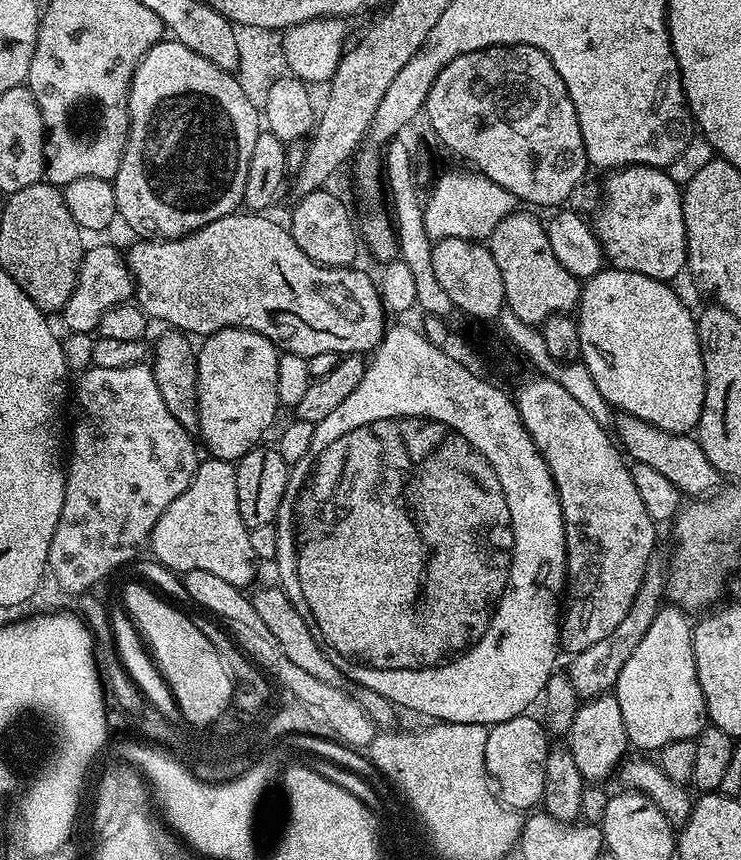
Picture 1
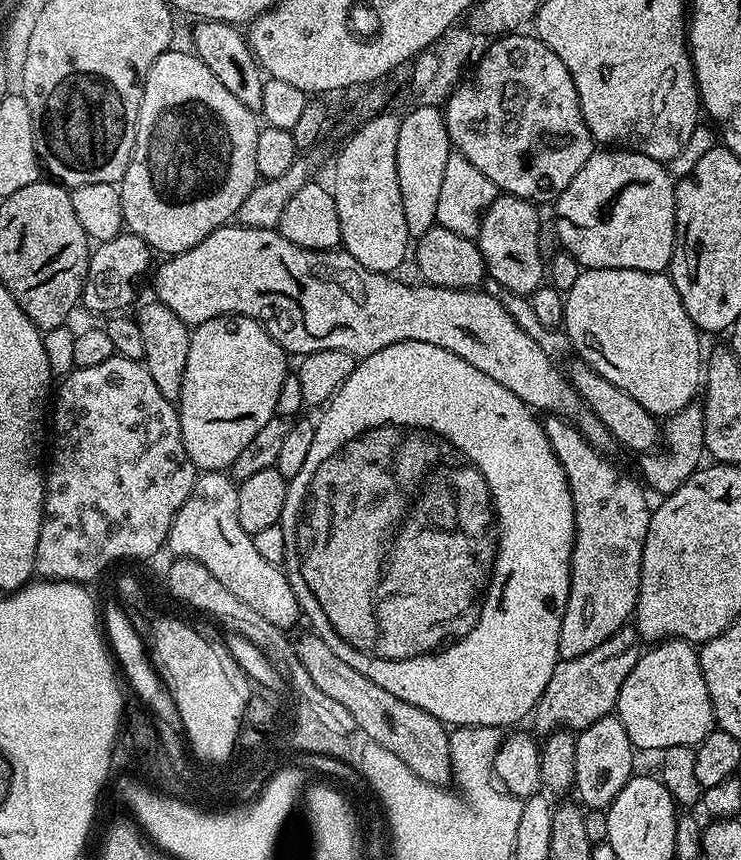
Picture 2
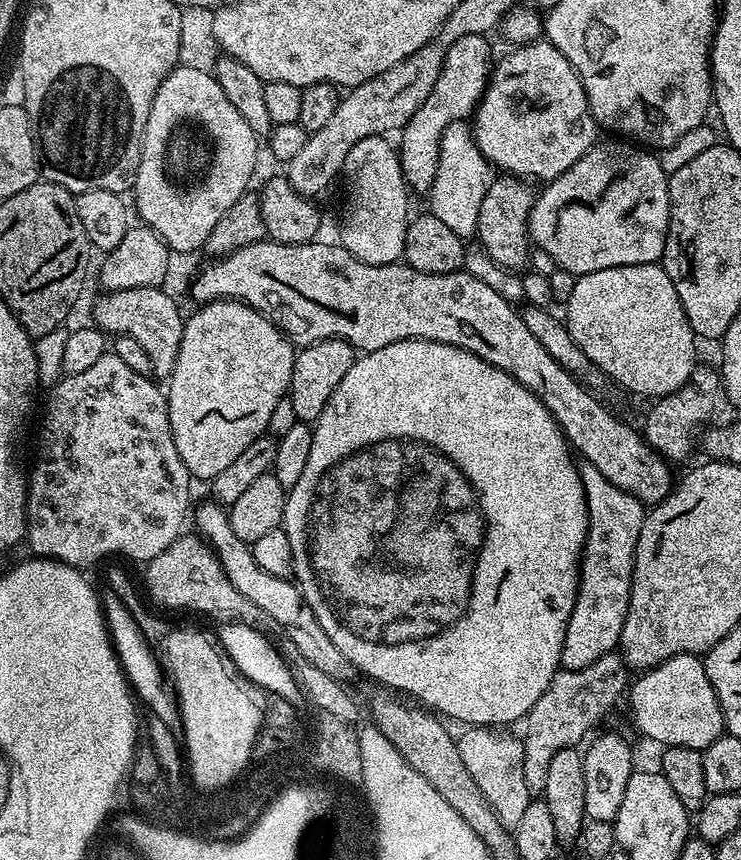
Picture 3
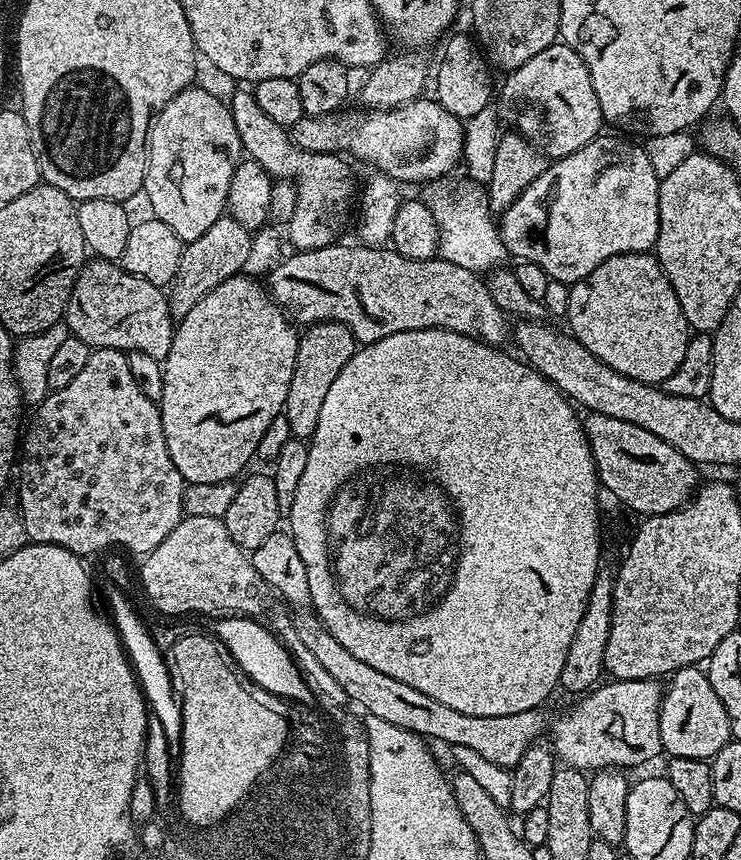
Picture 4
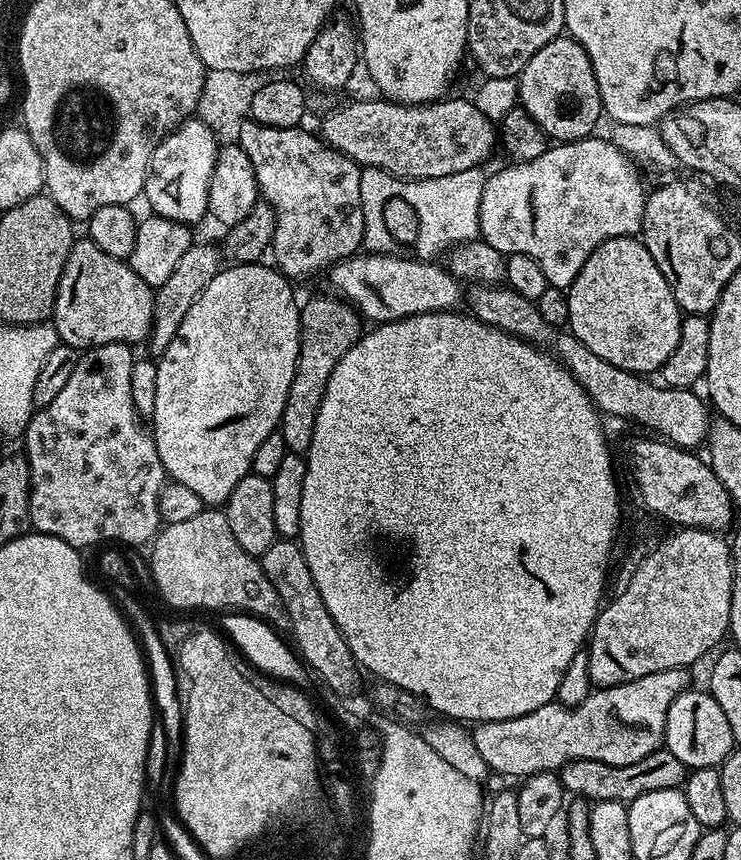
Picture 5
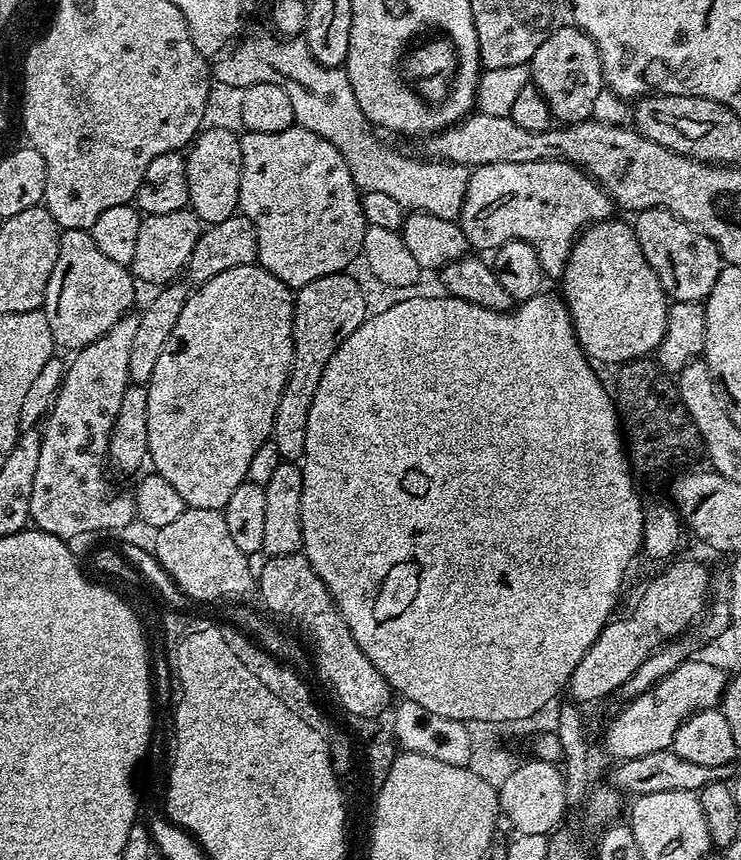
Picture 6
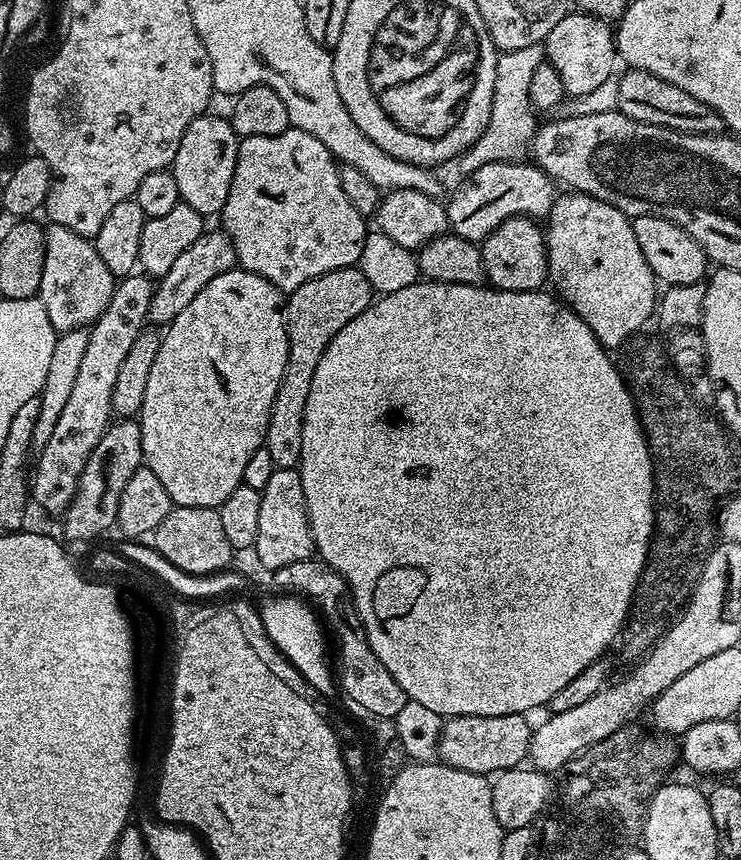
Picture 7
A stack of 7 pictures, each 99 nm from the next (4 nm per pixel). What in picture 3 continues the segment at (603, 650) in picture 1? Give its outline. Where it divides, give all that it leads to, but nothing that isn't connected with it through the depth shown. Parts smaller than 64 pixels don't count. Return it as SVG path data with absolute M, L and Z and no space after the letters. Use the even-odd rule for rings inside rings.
M619 651L606 654L582 670L561 670L554 674L550 686L534 702L523 725L525 761L522 773L532 794L543 793L550 761L558 750L579 745L580 739L615 706L630 688L630 669Z

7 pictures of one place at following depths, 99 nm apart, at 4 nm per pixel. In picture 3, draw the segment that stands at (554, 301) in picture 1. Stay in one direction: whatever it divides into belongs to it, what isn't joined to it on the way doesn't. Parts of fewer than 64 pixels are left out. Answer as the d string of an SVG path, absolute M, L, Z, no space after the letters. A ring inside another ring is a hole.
M497 175L482 200L481 210L478 212L474 236L476 240L480 239L479 247L495 264L508 269L509 272L519 273L529 267L528 219L537 197L537 193L534 188L532 192L531 187L533 188L533 185L527 179L519 176Z

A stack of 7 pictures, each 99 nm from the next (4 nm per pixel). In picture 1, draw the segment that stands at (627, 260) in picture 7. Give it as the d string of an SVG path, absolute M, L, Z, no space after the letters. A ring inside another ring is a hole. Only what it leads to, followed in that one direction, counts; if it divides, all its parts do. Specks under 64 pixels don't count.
M611 266L605 267L589 280L583 281L578 305L580 316L577 315L575 321L578 326L578 338L580 339L580 360L584 367L590 370L590 378L594 378L594 386L598 386L598 394L602 394L604 401L623 415L633 416L642 422L650 422L667 432L688 434L699 424L700 415L702 414L702 406L704 405L704 367L702 366L702 354L700 353L700 339L696 333L696 316L680 301L679 294L672 287L671 283L655 280L646 274L627 272L621 268Z

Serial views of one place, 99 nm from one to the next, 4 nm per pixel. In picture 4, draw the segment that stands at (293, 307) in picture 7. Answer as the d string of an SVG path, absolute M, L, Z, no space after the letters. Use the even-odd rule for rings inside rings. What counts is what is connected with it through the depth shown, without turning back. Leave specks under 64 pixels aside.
M327 320L321 324L309 324L303 329L298 346L298 358L294 362L294 378L290 378L290 390L286 390L286 402L282 415L290 422L293 437L305 442L311 441L322 414L322 402L326 402L326 393L330 382L342 374L346 362L358 351L358 341L350 329L336 320Z

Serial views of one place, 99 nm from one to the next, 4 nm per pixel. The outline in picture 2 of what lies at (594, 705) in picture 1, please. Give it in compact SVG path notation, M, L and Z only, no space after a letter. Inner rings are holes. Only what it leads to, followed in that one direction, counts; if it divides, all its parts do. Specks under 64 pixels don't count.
M605 718L588 728L579 729L576 738L576 761L574 762L575 795L585 809L607 809L618 798L622 786L634 775L632 769L634 749L619 718Z

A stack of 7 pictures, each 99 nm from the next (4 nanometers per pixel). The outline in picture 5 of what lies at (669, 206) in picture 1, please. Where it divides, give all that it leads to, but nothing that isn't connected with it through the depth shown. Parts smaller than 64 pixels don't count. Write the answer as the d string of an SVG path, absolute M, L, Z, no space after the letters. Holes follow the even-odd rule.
M593 134L584 140L557 143L555 146L548 147L542 155L531 160L529 164L513 163L508 166L512 168L504 168L501 172L494 173L493 176L491 173L484 181L482 206L478 206L479 239L485 240L490 246L494 246L494 250L498 250L505 258L514 254L526 254L526 258L534 258L534 262L538 262L538 266L542 266L542 274L546 274L549 285L561 290L568 289L574 282L574 278L578 278L582 266L586 266L586 258L590 258L590 254L594 254L594 250L598 246L602 246L602 242L619 236L636 236L644 227L646 187L644 188L643 182L640 181L639 170L641 171L641 169L634 163L633 157L627 156L622 149L614 146L611 140L607 138L599 140L598 137L599 135Z

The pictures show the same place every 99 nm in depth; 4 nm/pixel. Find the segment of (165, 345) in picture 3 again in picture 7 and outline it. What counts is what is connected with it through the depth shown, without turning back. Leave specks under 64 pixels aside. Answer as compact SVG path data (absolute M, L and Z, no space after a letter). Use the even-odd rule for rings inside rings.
M49 223L44 230L46 238L46 258L42 262L42 282L38 293L40 301L46 306L46 314L50 318L50 326L56 333L69 332L75 328L88 328L99 318L106 306L110 306L110 298L114 294L118 280L110 270L106 270L106 262L98 258L95 243L89 237L74 234L74 230L66 230L66 226Z

